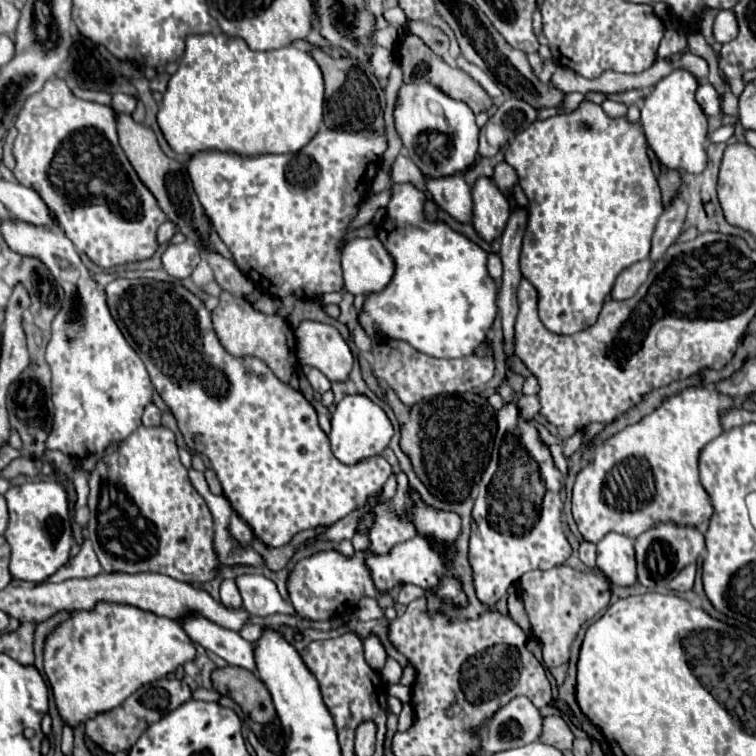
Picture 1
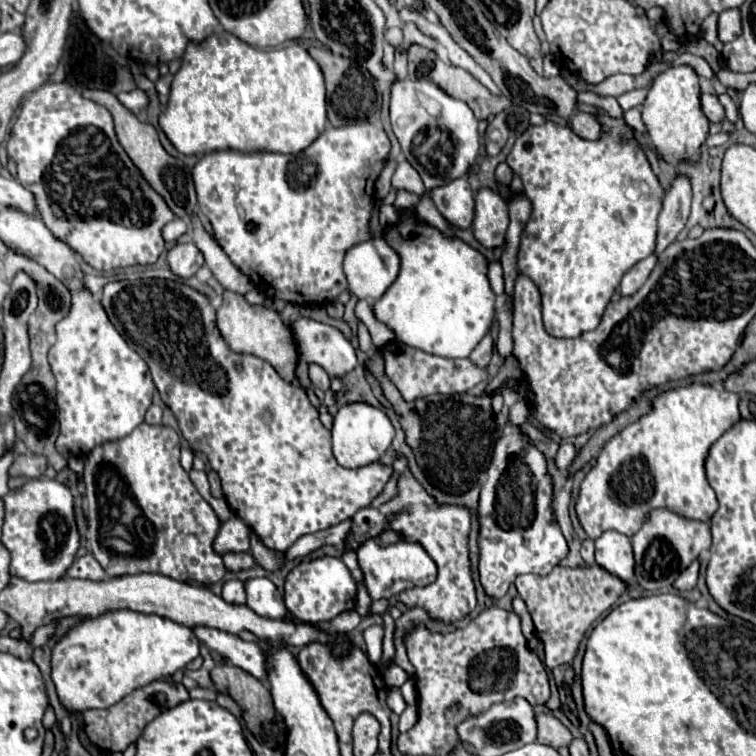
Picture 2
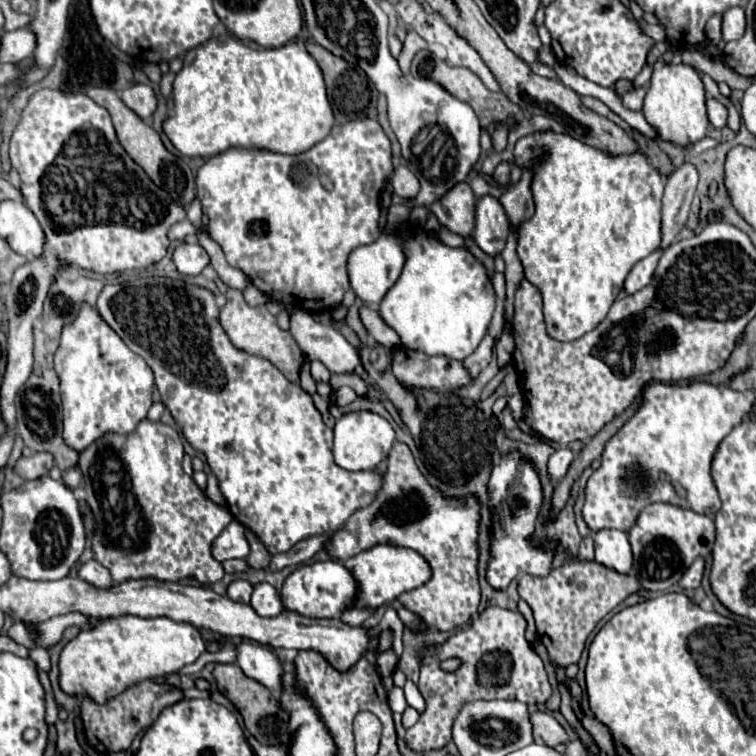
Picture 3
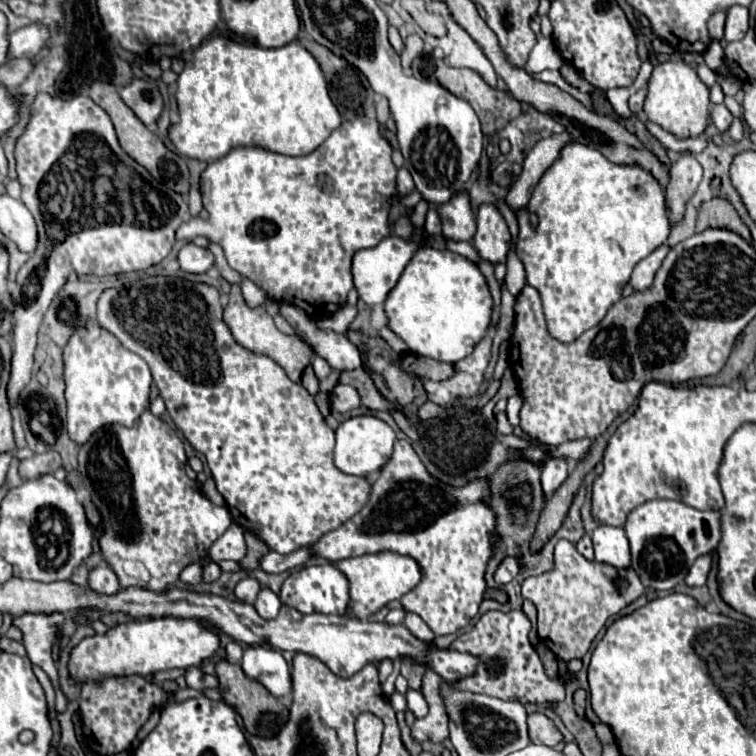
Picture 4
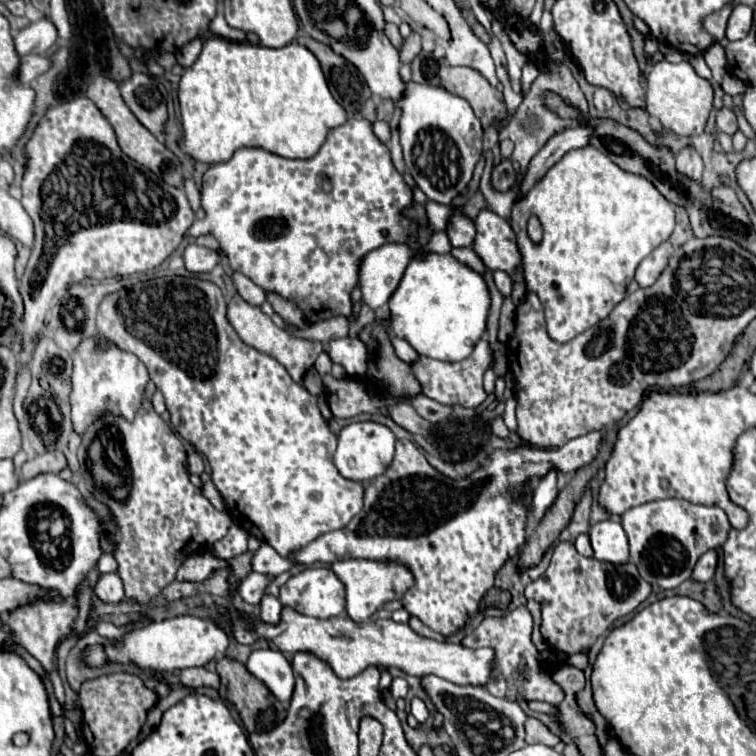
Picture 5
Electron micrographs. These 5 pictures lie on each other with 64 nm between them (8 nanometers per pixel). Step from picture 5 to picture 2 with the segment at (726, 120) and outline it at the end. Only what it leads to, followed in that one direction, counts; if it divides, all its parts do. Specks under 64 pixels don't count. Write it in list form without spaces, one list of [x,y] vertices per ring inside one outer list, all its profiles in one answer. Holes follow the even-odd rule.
[[[702,92],[700,96],[700,104],[702,104],[702,110],[706,114],[706,118],[710,122],[722,122],[726,116],[724,116],[724,108],[722,104],[718,102],[718,96],[712,94],[712,92]]]

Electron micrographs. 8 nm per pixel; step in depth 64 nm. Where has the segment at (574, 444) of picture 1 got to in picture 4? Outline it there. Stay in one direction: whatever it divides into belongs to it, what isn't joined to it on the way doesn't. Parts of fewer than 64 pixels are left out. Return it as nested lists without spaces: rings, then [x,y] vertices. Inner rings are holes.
[[[548,458],[546,466],[542,470],[542,488],[546,492],[546,496],[552,496],[554,490],[558,488],[558,484],[562,484],[562,480],[566,480],[568,476],[568,460],[566,458]]]

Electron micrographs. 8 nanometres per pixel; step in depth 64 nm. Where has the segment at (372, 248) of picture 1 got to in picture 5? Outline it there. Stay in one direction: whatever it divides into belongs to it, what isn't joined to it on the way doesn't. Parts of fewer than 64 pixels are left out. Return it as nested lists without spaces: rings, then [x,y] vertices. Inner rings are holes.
[[[398,242],[384,244],[368,252],[360,260],[360,270],[358,270],[362,300],[374,310],[384,306],[394,294],[394,288],[398,288],[408,262],[418,252],[420,248],[412,248],[408,244],[398,244]]]

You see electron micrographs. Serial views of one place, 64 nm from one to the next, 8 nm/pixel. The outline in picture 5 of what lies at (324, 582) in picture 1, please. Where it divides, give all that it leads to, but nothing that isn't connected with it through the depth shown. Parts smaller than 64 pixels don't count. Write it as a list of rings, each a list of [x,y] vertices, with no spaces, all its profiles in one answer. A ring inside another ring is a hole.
[[[306,568],[280,588],[280,602],[306,616],[330,618],[344,614],[346,592],[332,568]]]

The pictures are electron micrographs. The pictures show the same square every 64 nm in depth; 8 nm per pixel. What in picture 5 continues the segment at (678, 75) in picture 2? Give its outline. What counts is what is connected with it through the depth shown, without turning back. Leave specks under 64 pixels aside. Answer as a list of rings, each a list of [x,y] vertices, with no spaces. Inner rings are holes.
[[[682,60],[678,64],[672,62],[658,62],[652,66],[648,80],[648,94],[646,94],[646,112],[656,118],[662,128],[672,130],[678,136],[698,136],[706,128],[706,120],[712,110],[712,86],[708,80],[700,78],[690,62]]]

